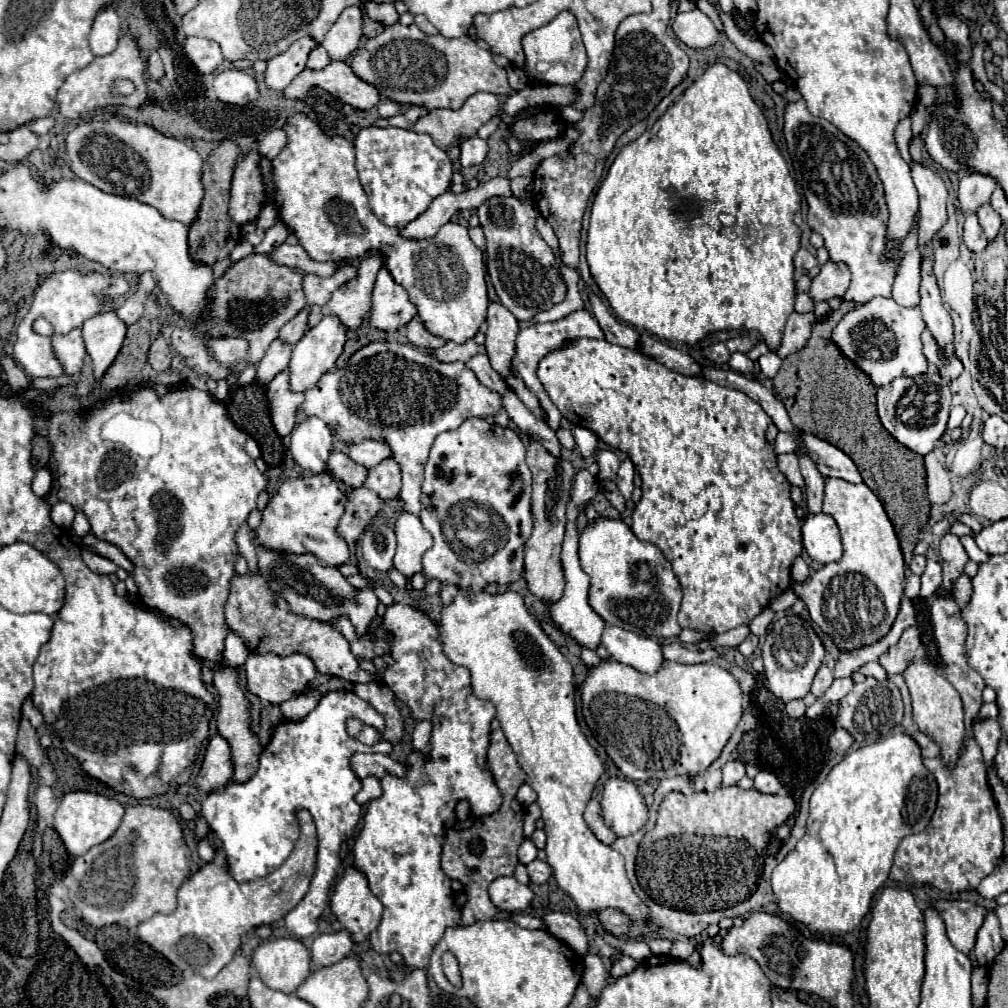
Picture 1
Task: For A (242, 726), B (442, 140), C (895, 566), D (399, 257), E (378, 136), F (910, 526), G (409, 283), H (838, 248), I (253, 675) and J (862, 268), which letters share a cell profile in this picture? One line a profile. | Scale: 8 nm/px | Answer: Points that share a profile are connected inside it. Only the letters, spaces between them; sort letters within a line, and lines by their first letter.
A
B
C
D G
E
F
H J
I

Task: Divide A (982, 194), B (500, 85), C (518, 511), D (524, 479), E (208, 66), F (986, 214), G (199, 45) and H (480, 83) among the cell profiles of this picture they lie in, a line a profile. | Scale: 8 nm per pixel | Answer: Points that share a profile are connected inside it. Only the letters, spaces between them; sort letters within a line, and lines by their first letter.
A
B H
C D
E G
F

